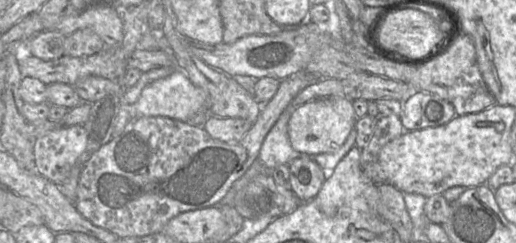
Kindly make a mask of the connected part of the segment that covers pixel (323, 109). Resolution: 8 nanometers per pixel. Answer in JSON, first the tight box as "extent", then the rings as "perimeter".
{"extent":[288,97,357,155],"perimeter":[[[347,97],[316,99],[292,108],[288,121],[288,137],[292,148],[309,155],[337,151],[355,127],[357,116]]]}

